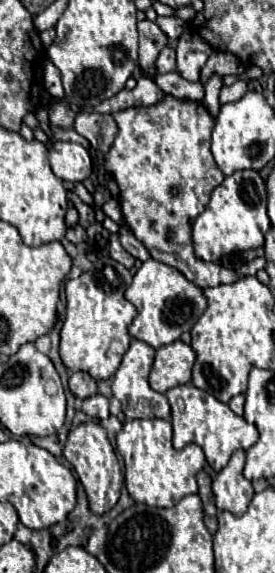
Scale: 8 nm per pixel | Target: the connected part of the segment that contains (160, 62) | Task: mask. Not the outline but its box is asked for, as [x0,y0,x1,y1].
[155,47,175,74]

